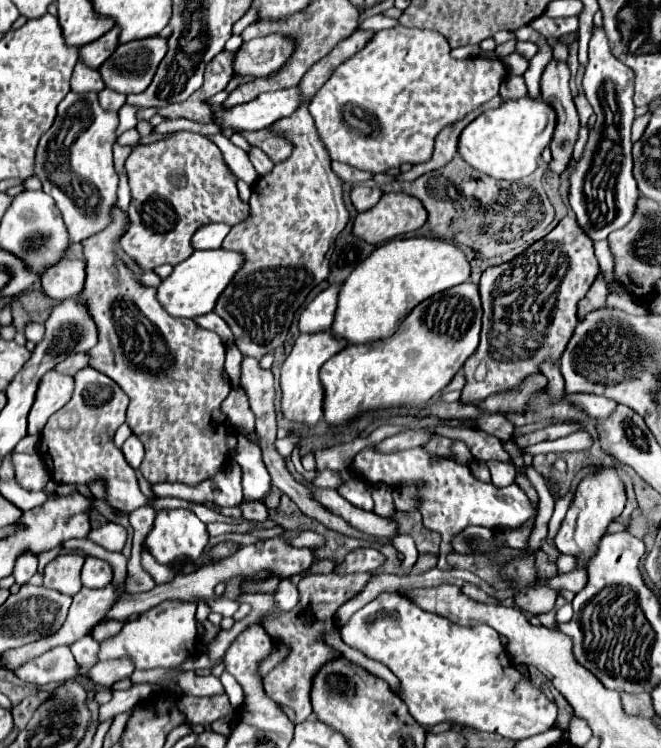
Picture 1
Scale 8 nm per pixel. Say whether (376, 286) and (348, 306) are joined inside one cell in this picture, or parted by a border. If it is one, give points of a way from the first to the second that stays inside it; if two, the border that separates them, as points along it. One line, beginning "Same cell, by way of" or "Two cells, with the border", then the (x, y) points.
Same cell, by way of (362, 296)

